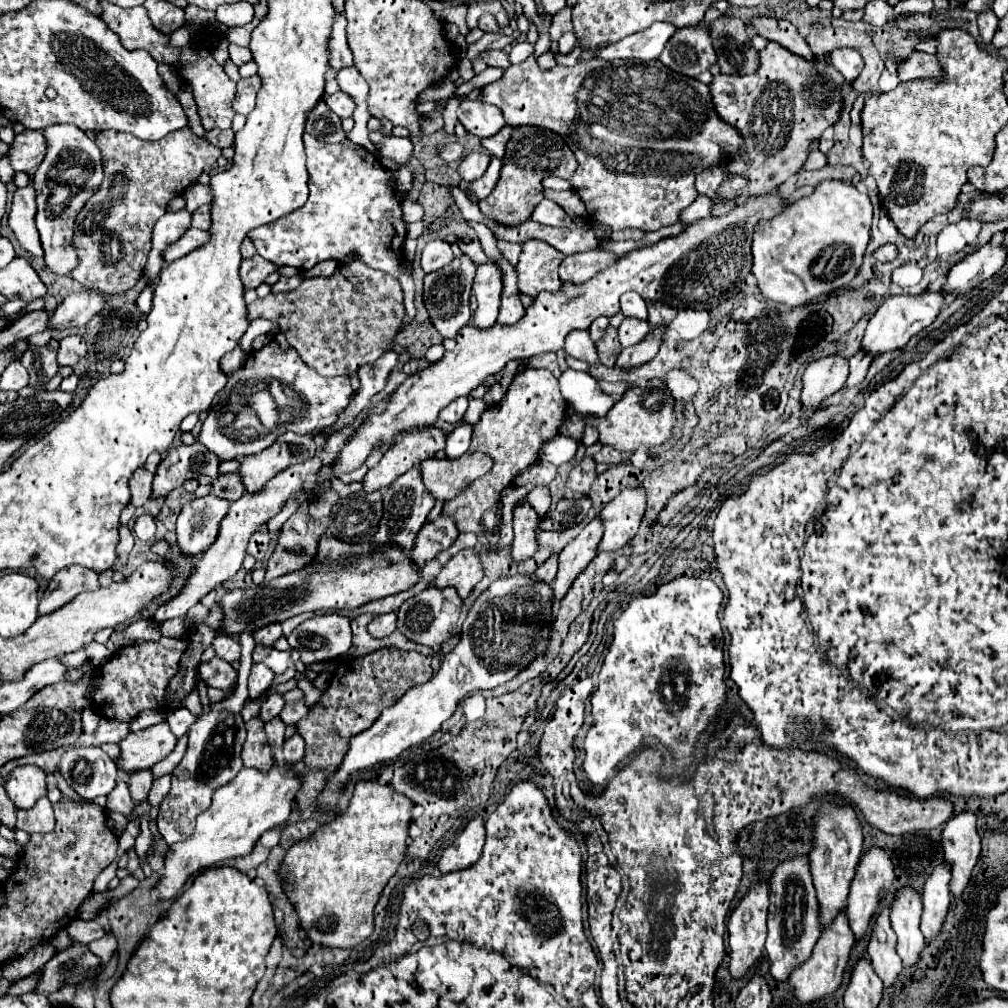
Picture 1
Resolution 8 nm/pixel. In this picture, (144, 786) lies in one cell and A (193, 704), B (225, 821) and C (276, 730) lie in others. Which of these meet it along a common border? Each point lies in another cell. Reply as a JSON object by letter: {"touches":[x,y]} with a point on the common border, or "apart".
{"A":"apart","B":"apart","C":"apart"}

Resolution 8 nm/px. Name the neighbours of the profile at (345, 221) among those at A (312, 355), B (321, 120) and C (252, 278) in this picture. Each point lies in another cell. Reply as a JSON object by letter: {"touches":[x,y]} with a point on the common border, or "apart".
{"A":{"touches":[376,268]},"B":{"touches":[323,140]},"C":{"touches":[267,259]}}

